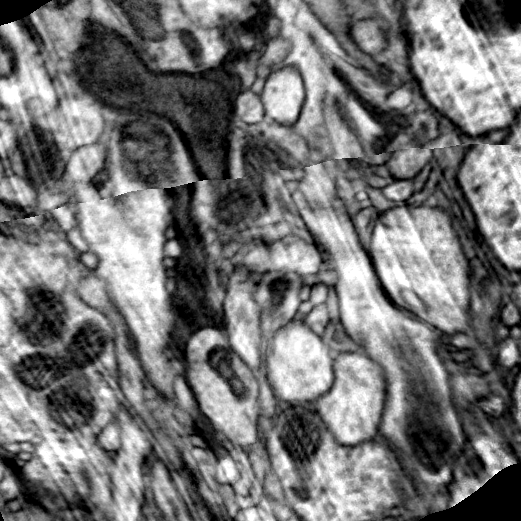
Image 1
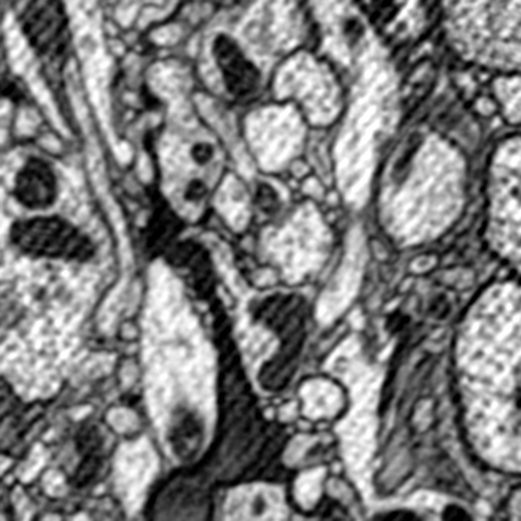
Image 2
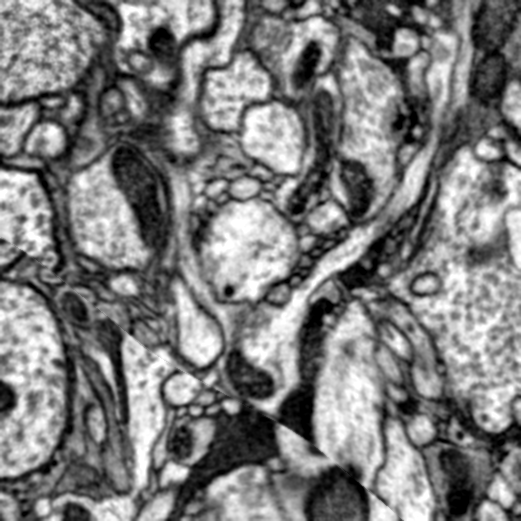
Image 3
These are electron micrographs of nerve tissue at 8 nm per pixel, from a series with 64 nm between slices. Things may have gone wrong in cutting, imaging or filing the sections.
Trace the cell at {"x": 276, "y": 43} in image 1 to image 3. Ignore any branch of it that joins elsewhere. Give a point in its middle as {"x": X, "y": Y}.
{"x": 188, "y": 440}

